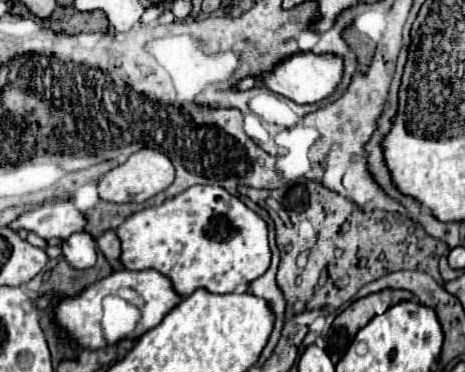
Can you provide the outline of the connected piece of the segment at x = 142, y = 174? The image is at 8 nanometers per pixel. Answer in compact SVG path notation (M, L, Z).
M144 148L136 154L132 154L124 164L108 170L106 174L100 176L98 180L98 194L102 200L106 202L116 202L116 204L124 204L124 202L146 202L148 198L156 196L158 192L166 190L170 184L174 182L174 166L172 162L150 148Z

